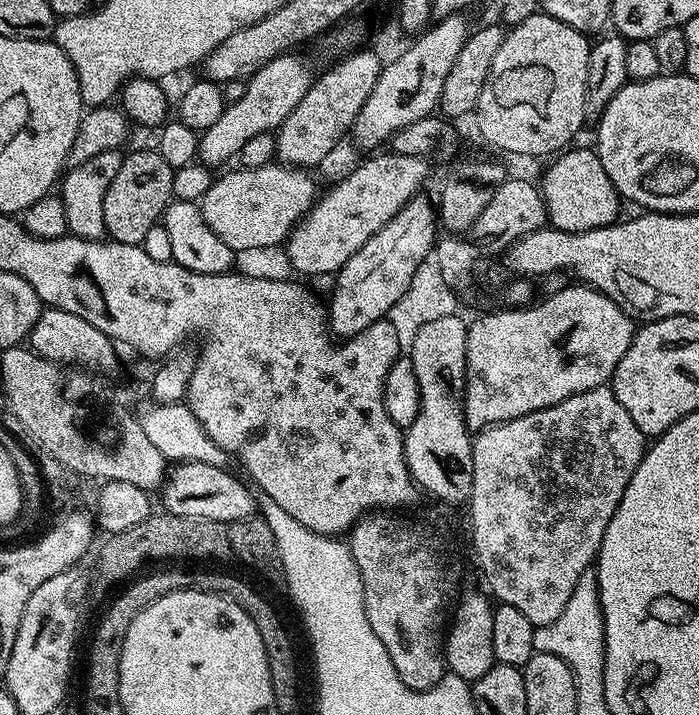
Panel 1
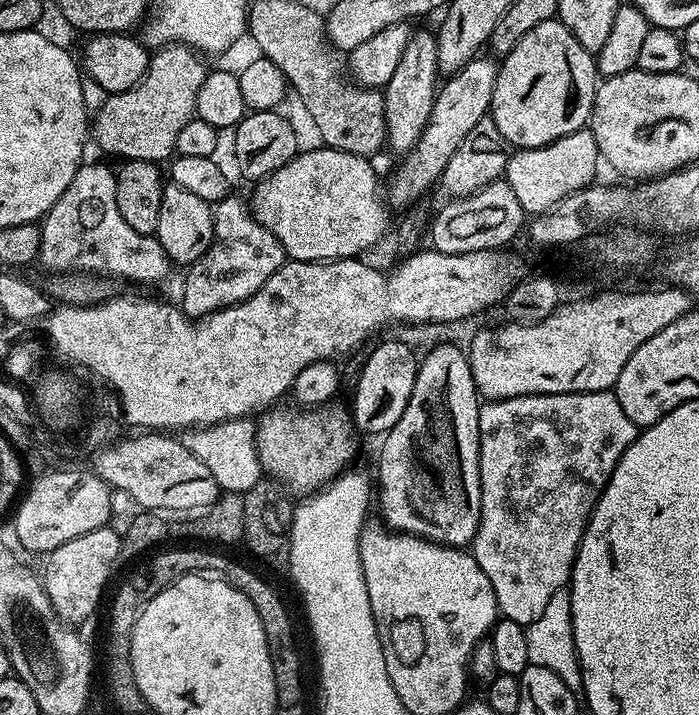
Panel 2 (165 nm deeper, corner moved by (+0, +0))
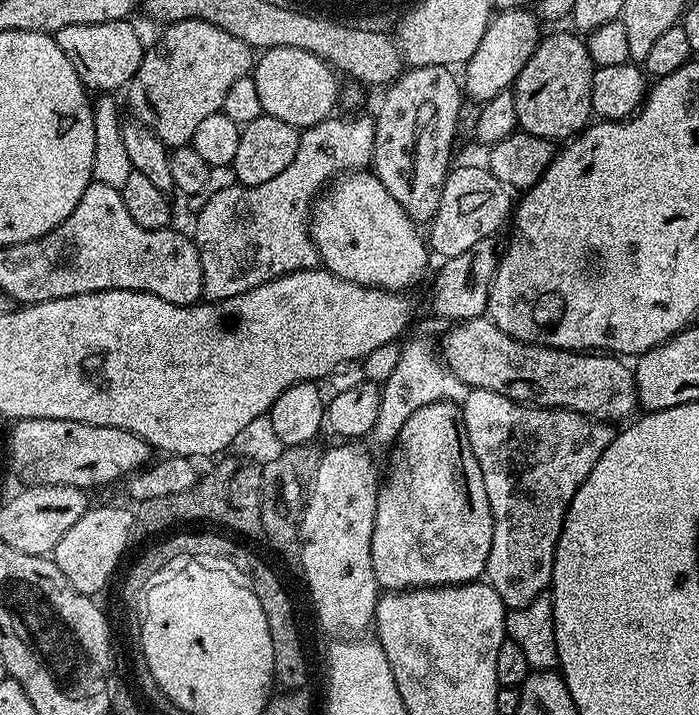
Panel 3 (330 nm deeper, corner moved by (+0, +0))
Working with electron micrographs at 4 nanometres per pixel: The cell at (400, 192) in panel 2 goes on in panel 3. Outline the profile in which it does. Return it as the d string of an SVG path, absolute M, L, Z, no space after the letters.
M506 8L497 11L488 24L486 34L482 34L482 42L478 42L478 50L462 68L462 92L477 102L485 102L495 95L509 91L515 85L518 74L522 74L522 66L530 62L534 50L542 39L541 21L535 11L528 8Z

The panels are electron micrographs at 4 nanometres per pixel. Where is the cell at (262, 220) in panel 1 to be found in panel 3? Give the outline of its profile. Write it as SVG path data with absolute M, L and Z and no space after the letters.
M368 170L349 172L327 185L316 197L310 217L310 231L314 246L320 252L320 263L338 278L361 284L367 288L384 288L387 292L404 292L424 276L428 268L430 248L420 237L417 221L409 218L406 210L394 202L390 190Z

